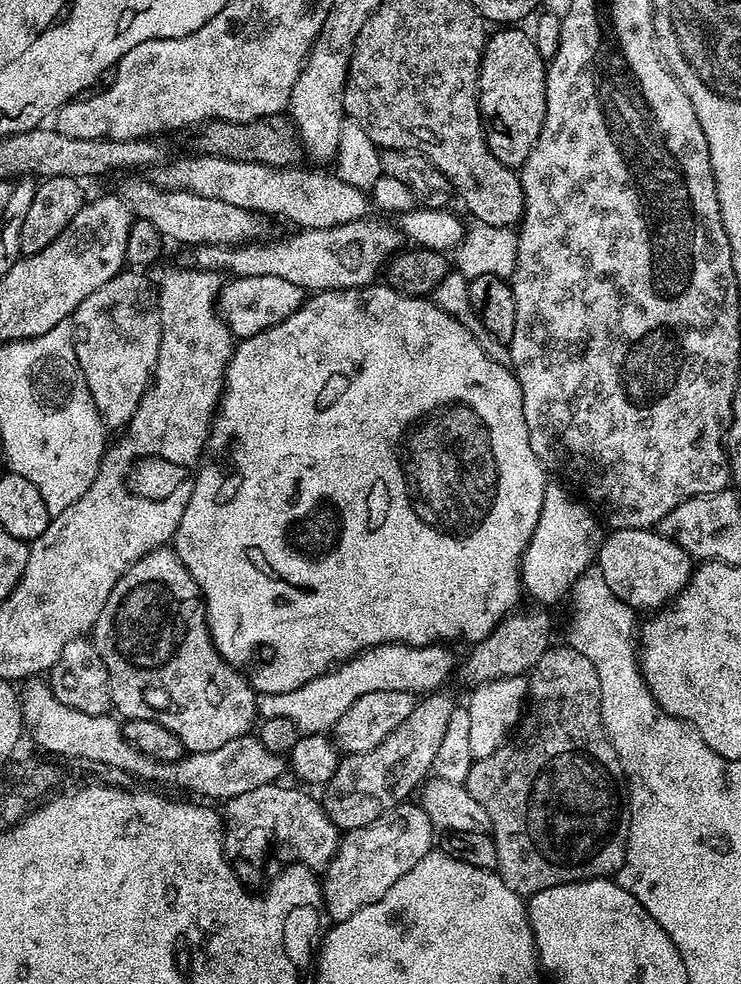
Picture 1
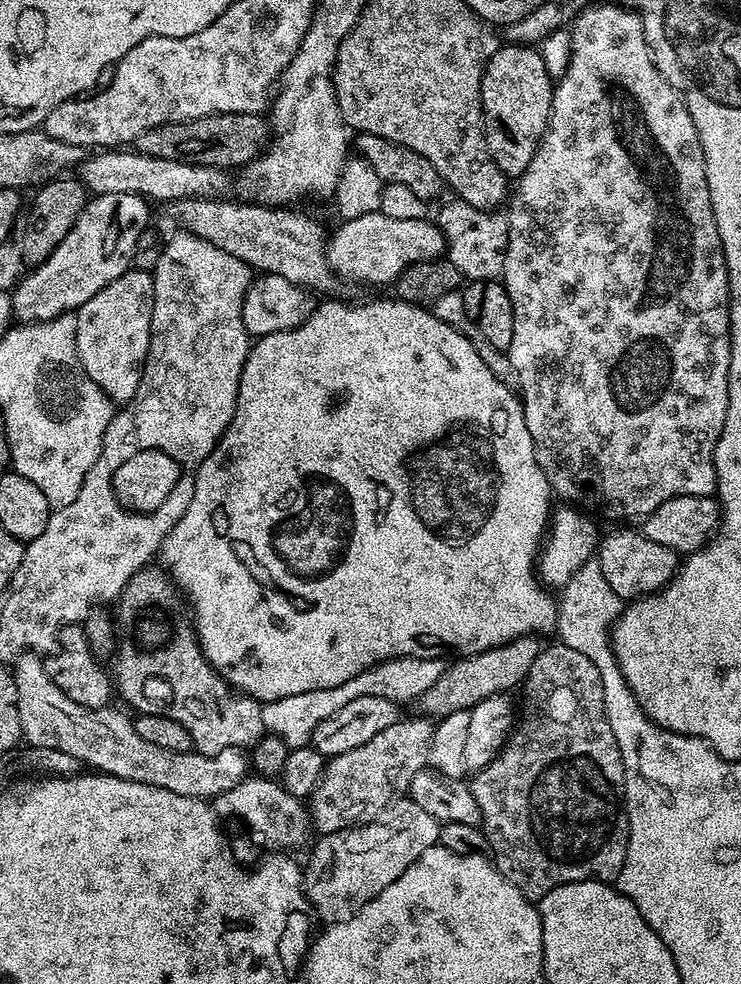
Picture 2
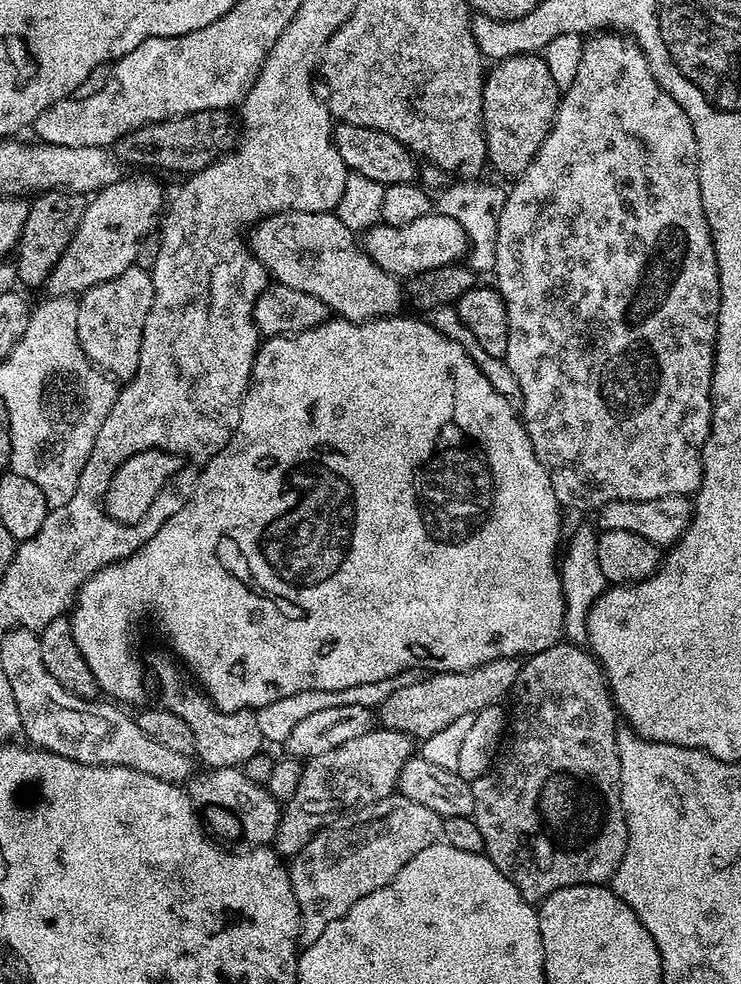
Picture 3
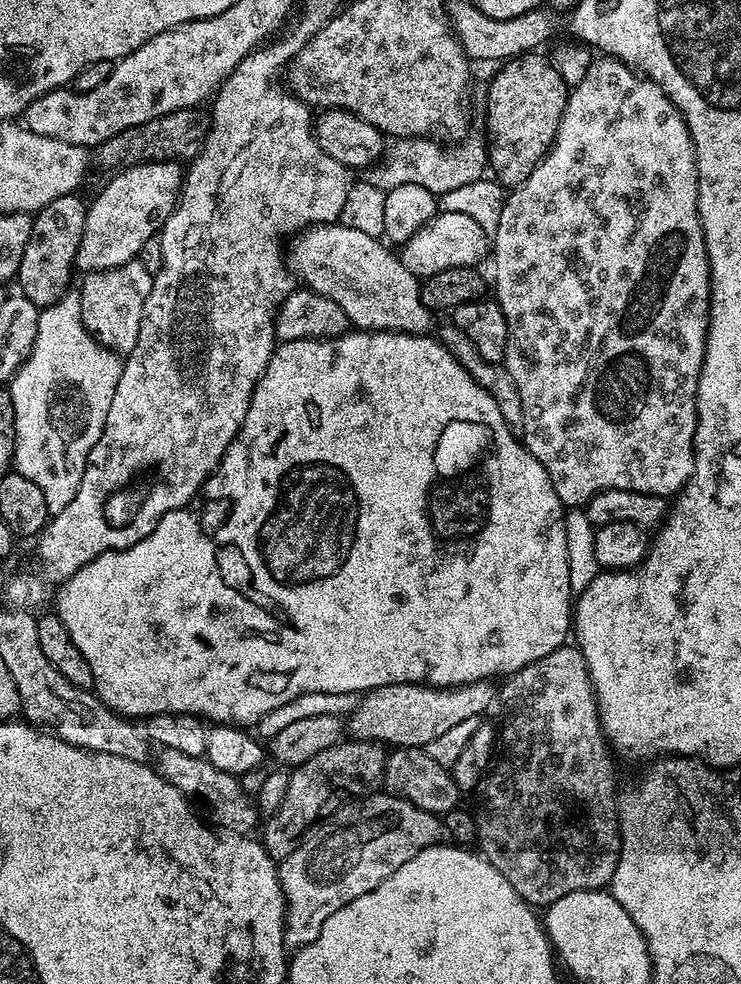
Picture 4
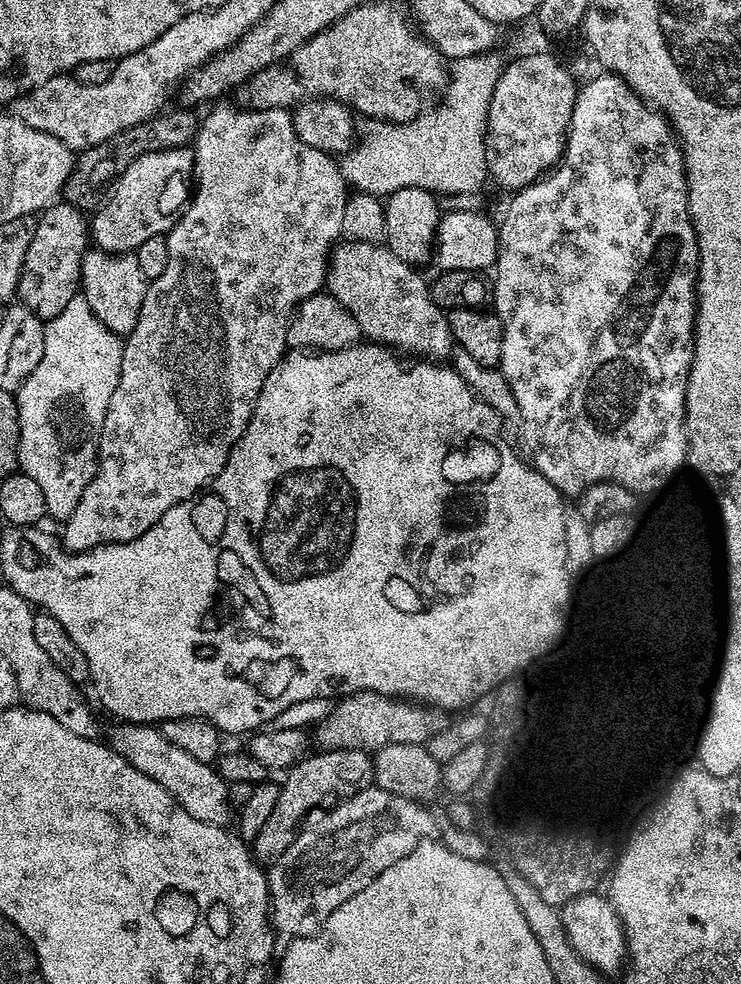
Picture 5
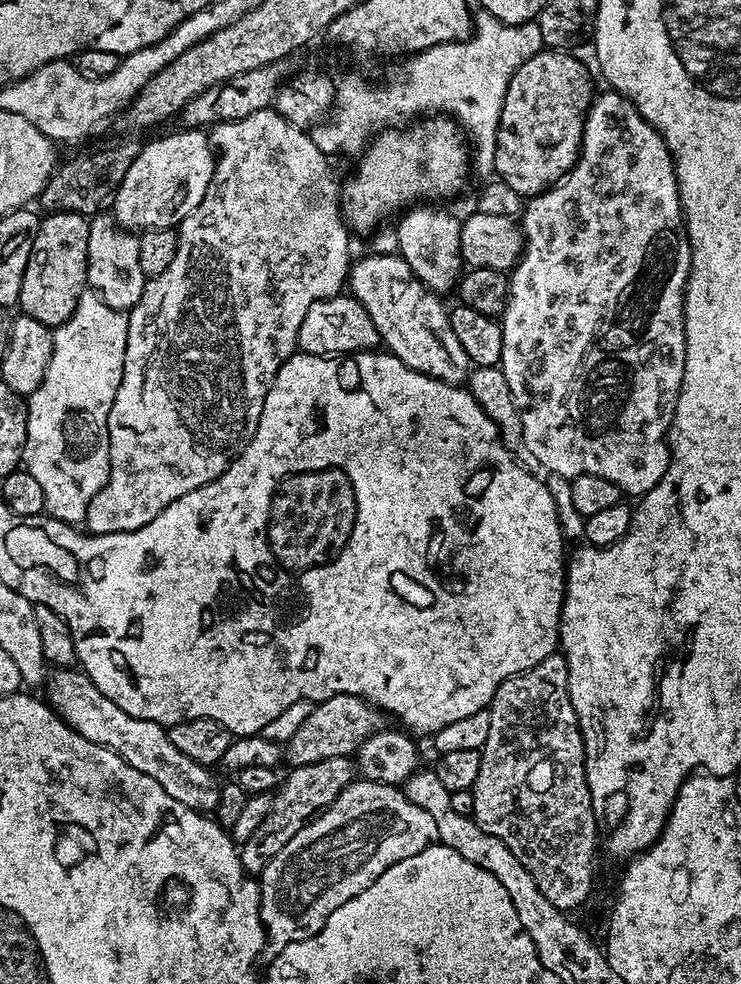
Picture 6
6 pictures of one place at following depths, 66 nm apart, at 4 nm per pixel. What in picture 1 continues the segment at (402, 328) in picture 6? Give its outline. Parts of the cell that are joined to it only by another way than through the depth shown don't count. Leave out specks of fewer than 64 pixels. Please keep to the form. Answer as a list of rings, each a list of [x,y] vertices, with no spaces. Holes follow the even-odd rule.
[[[128,180],[124,184],[122,199],[132,207],[132,215],[135,219],[150,222],[169,241],[177,240],[180,244],[247,244],[261,239],[264,232],[265,217],[259,212],[251,212],[248,209],[239,209],[238,206],[230,206],[229,203],[218,202],[218,198],[202,198],[193,192],[179,192],[178,190],[165,190],[159,188],[155,182],[148,184],[144,180]]]

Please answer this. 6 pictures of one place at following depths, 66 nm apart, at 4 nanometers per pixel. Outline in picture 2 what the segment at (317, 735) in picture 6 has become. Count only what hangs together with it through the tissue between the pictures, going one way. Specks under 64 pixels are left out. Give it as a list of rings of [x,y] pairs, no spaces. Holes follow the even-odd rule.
[[[535,635],[519,636],[516,640],[506,642],[502,646],[494,646],[485,652],[473,656],[456,658],[453,664],[445,667],[442,678],[430,686],[430,690],[420,695],[419,711],[428,718],[439,718],[446,714],[454,714],[454,710],[468,710],[482,698],[490,698],[495,692],[511,693],[511,688],[519,689],[523,685],[526,674],[530,674],[530,666],[534,666],[534,658],[538,658],[542,647]]]

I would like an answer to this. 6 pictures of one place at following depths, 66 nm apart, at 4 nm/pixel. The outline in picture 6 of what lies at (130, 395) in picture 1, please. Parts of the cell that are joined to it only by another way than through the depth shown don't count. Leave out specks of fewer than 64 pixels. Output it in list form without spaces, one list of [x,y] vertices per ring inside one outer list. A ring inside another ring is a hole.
[[[100,214],[89,223],[87,287],[116,312],[127,313],[142,298],[146,277],[138,263],[140,236],[125,230],[115,219]]]

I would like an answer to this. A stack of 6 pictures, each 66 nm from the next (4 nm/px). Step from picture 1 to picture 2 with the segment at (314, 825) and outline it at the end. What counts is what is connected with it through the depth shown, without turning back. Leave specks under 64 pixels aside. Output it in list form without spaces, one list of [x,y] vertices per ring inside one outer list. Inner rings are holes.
[[[248,774],[240,784],[215,797],[214,804],[217,817],[241,820],[248,827],[253,842],[268,848],[264,850],[292,850],[288,848],[300,848],[309,843],[308,832],[313,831],[313,826],[305,801],[287,792],[275,779]]]

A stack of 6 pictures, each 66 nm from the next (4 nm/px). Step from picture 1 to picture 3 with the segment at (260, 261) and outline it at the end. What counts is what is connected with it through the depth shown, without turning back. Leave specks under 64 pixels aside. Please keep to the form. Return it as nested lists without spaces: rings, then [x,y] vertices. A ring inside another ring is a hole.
[[[439,214],[414,218],[401,228],[380,222],[363,233],[362,247],[376,265],[397,278],[411,278],[438,266],[463,261],[470,249],[466,230],[454,218]]]

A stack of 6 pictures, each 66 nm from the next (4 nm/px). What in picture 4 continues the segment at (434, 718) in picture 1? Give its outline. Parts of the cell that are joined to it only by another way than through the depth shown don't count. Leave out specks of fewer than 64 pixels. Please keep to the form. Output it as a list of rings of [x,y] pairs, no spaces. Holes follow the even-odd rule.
[[[344,738],[315,754],[309,761],[293,767],[282,806],[278,806],[278,810],[262,824],[262,843],[266,854],[277,862],[284,860],[294,854],[304,833],[317,822],[336,814],[332,812],[338,811],[343,804],[351,805],[373,795],[384,783],[385,759],[385,745],[377,744],[375,740]]]

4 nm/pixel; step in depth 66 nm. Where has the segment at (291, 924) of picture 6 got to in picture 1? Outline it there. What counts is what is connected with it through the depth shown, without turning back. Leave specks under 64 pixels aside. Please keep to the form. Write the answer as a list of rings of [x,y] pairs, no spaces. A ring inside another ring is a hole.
[[[405,802],[394,806],[386,814],[379,816],[374,822],[370,822],[361,828],[353,828],[345,831],[340,837],[340,844],[336,853],[332,855],[332,861],[322,872],[322,908],[325,913],[332,915],[333,921],[350,918],[350,914],[358,914],[362,906],[370,906],[370,902],[378,902],[406,870],[412,869],[426,853],[434,848],[434,827],[419,803]]]

